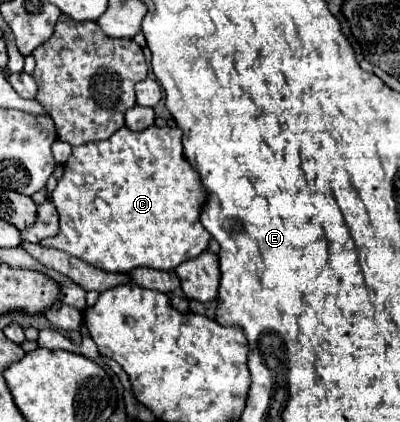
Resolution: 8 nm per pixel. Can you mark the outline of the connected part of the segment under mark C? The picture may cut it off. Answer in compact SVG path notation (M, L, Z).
M153 125L147 131L121 127L105 141L73 147L65 163L65 175L51 193L59 211L59 235L41 245L71 253L85 263L113 273L129 273L137 267L171 271L183 261L201 255L211 239L209 231L199 221L205 191L201 191L201 181L197 177L197 171L193 171L183 157L181 129L177 127Z

